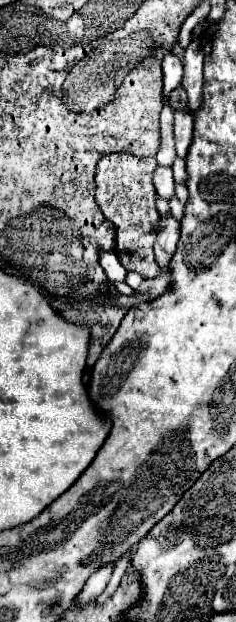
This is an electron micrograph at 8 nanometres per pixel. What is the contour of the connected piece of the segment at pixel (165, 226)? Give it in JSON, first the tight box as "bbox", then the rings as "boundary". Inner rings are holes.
{"bbox":[153,214,179,268],"boundary":[[[165,214],[159,218],[155,234],[157,234],[157,238],[155,238],[153,250],[155,250],[157,264],[161,268],[167,268],[167,264],[175,252],[177,240],[179,240],[179,222],[173,218],[173,214]]]}

